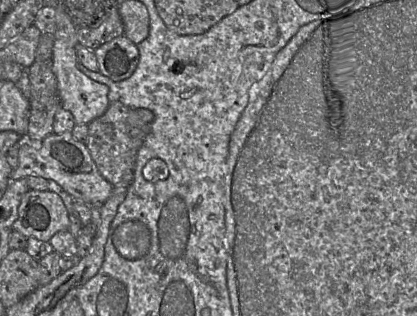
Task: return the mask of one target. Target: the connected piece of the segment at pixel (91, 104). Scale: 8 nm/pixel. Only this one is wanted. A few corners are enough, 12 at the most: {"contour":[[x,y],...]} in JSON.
{"contour":[[54,38],[61,107],[75,124],[106,112],[109,87],[81,72],[75,45]]}

